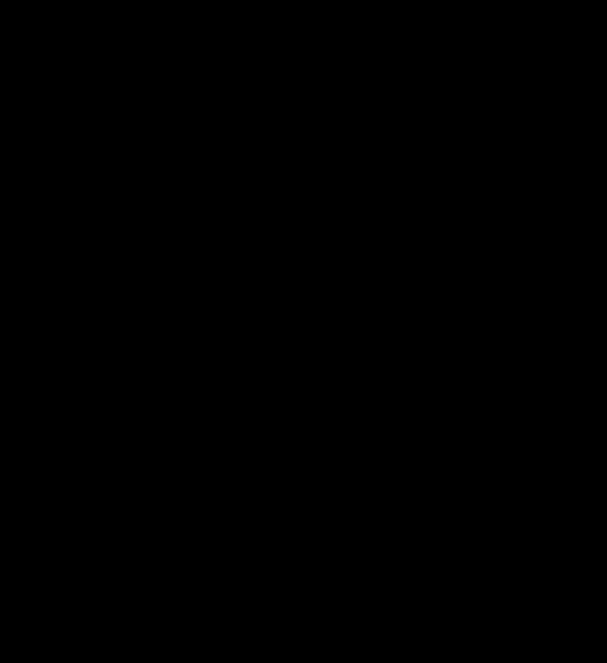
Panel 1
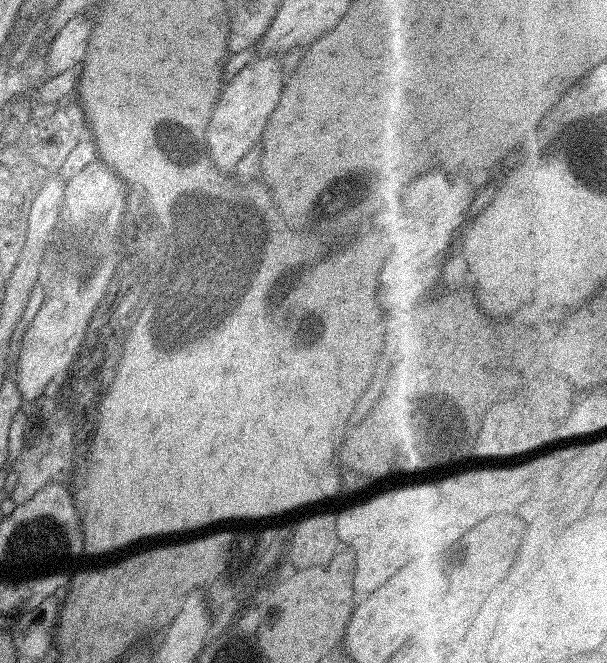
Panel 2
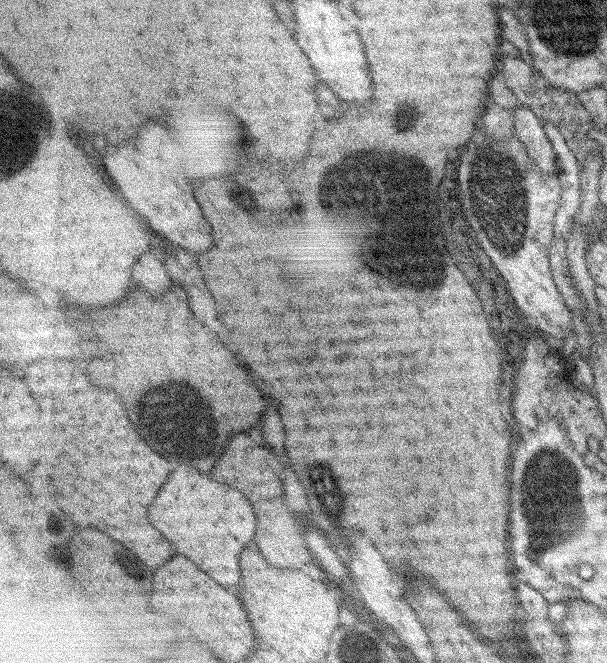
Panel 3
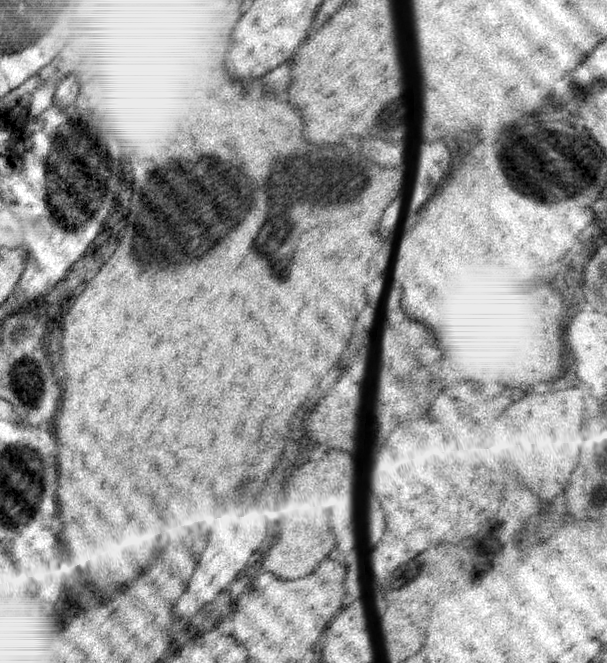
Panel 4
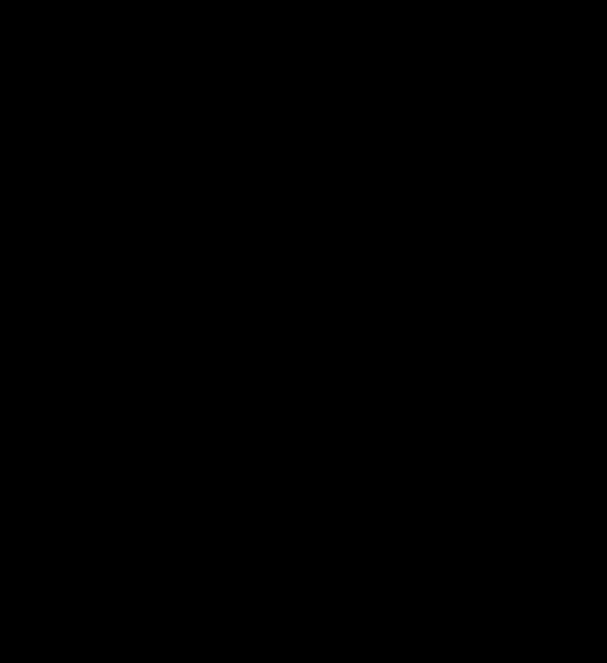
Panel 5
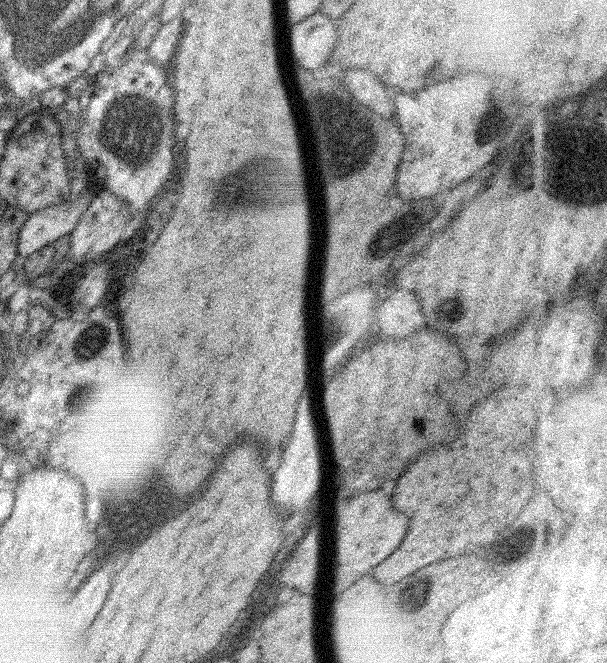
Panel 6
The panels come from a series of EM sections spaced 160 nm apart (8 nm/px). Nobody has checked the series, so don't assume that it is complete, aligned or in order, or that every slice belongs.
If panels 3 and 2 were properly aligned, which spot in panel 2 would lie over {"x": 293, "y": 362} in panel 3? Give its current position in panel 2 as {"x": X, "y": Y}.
{"x": 303, "y": 409}

